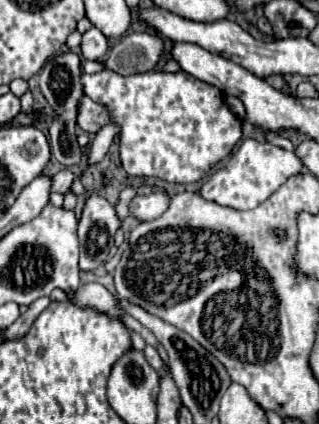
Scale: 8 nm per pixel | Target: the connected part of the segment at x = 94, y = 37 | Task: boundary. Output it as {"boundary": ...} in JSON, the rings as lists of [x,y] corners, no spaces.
{"boundary":[[[97,28],[87,30],[81,42],[81,56],[85,60],[101,60],[105,52],[107,52],[107,38]]]}

